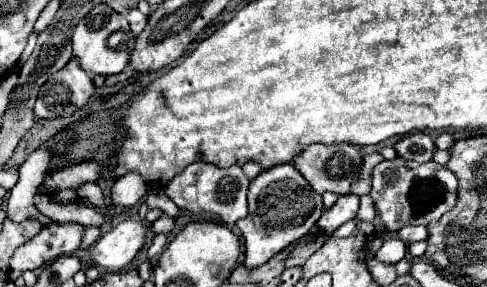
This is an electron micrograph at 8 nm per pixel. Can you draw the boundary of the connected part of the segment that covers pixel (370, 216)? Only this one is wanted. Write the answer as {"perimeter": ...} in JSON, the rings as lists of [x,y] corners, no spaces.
{"perimeter":[[[361,197],[361,207],[359,207],[359,213],[357,213],[363,221],[373,221],[377,211],[375,211],[375,205],[371,203],[371,197]]]}

